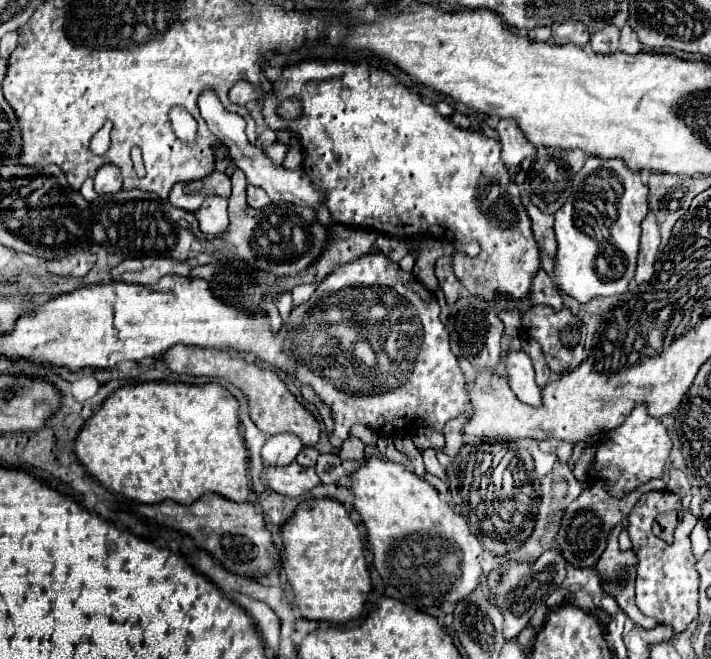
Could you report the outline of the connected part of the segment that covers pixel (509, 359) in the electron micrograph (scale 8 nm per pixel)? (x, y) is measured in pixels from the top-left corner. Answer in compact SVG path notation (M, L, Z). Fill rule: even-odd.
M508 352L504 358L504 370L510 378L510 388L514 390L514 394L530 404L530 406L542 406L542 390L536 386L534 380L534 368L532 368L532 360L526 352Z

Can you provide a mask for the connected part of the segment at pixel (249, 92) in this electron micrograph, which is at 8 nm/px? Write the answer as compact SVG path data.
M242 80L242 82L236 82L230 92L228 92L228 98L232 104L246 105L246 102L254 100L254 90L252 90L252 84Z

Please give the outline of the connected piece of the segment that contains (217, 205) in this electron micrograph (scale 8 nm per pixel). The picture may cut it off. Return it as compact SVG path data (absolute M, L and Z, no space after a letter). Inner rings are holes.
M206 198L200 206L200 210L196 212L198 222L200 222L200 230L204 234L220 234L228 228L228 200L226 198Z

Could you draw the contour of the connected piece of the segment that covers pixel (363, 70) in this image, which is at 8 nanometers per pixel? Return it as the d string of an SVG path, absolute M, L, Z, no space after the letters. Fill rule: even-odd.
M302 62L298 66L290 66L284 68L284 74L280 80L274 82L274 94L276 98L270 98L264 102L262 106L262 114L268 122L270 128L290 128L292 132L298 134L298 140L302 144L304 150L304 168L306 174L310 176L312 184L316 188L320 188L326 196L328 196L328 208L330 208L330 216L334 222L338 224L346 224L346 226L362 226L362 228L372 228L378 230L382 234L390 234L390 236L412 236L412 234L430 234L436 238L446 238L446 240L456 240L456 242L470 242L476 240L480 244L480 254L476 258L470 258L462 252L452 255L452 269L456 278L462 280L462 284L470 290L470 294L480 294L484 298L494 300L496 292L508 292L508 296L528 296L530 286L532 286L532 278L536 276L536 272L540 270L540 250L536 246L536 240L532 236L532 228L530 228L530 218L528 212L520 200L520 192L516 188L516 184L510 180L510 174L500 158L500 144L492 138L486 138L480 132L470 132L470 130L462 130L456 128L448 118L440 116L434 106L426 106L418 94L406 90L402 84L398 84L394 80L394 76L390 76L384 70L372 68L368 64L350 64L350 62ZM286 98L290 100L300 100L304 112L298 118L286 120L278 116L278 106L280 102L284 102Z

